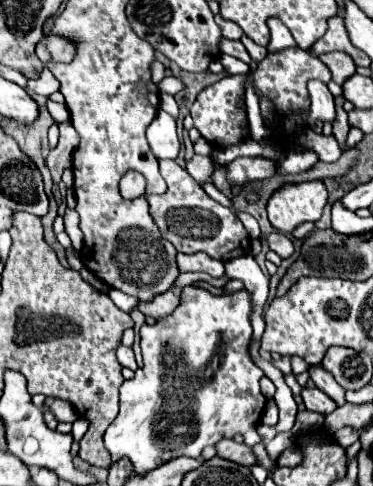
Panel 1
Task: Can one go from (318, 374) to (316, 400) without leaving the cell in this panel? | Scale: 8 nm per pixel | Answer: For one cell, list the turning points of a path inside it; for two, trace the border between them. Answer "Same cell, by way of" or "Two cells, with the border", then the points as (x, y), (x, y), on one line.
Two cells, with the border (316, 387), (324, 391), (324, 393), (326, 393), (328, 397), (331, 397), (339, 406)

